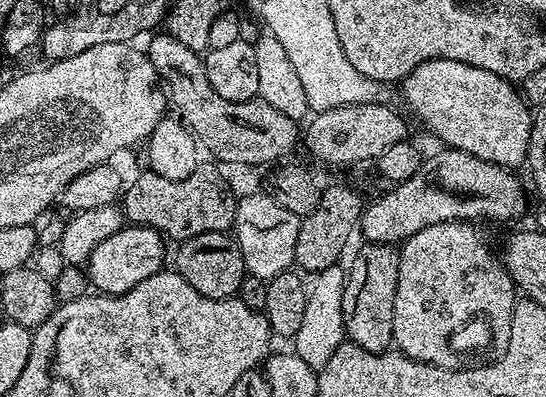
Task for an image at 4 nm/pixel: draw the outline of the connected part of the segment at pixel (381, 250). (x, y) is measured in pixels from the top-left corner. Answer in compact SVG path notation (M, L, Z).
M366 243L355 253L346 271L342 306L346 339L372 353L391 350L394 342L392 317L396 305L398 253L399 248L388 243Z

